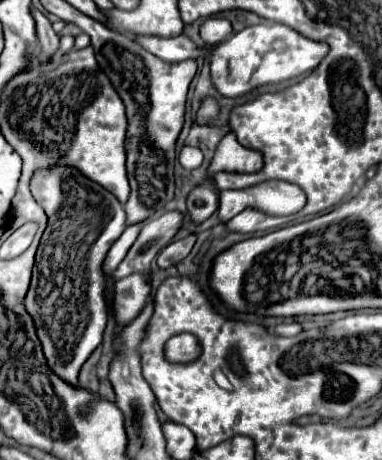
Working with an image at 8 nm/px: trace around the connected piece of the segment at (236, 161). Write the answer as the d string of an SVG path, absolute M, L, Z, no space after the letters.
M230 132L220 144L214 154L210 174L214 176L220 170L228 172L256 172L262 166L262 158L258 152L248 150L236 142L236 136Z

